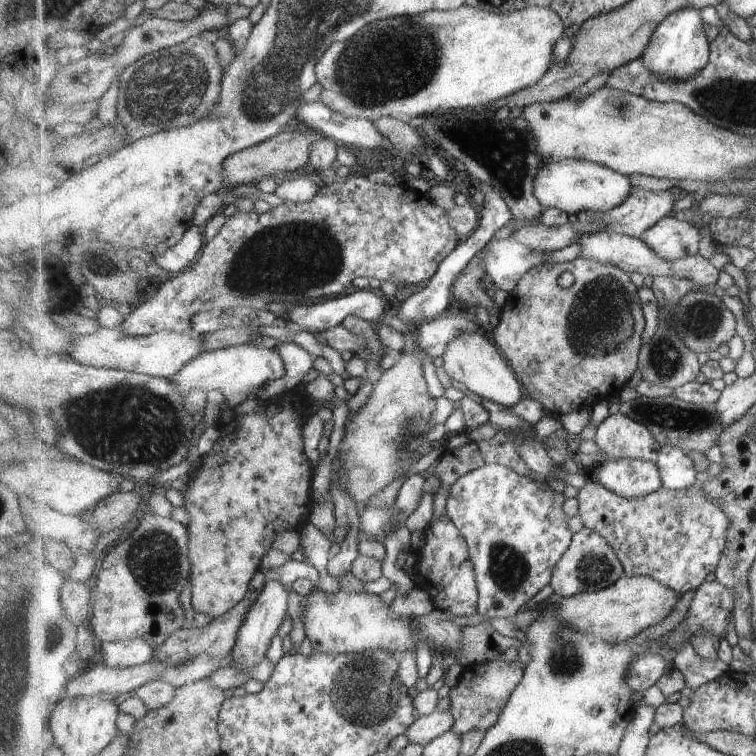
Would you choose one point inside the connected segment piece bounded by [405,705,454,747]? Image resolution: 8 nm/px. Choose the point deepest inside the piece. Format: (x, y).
(427, 728)

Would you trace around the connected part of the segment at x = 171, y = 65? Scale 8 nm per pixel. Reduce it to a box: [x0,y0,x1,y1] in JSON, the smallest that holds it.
[117,35,224,144]

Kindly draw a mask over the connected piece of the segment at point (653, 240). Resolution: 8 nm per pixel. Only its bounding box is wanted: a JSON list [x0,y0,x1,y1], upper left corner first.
[640,217,699,260]

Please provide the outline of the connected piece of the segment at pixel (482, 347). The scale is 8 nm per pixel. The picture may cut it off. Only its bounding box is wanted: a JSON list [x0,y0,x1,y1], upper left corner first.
[443,334,527,407]

